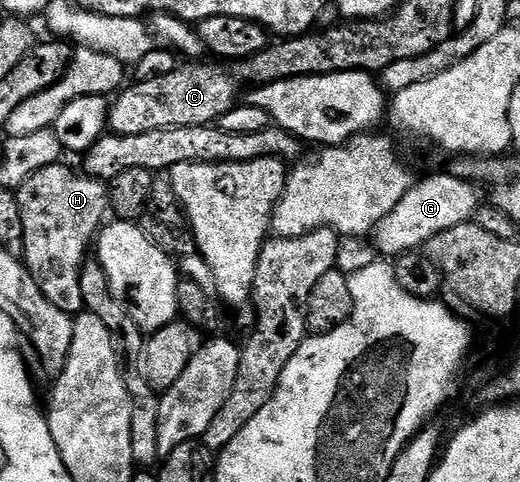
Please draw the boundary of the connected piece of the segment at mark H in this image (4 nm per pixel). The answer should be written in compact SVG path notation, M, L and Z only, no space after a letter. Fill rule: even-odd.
M55 165L45 167L32 173L24 181L24 185L17 188L16 194L20 201L20 221L24 221L24 249L21 258L30 271L30 276L40 285L40 293L56 305L56 309L65 315L74 317L83 310L82 294L80 293L80 273L82 267L88 262L92 244L103 226L110 206L110 193L105 182L94 179L85 173L77 173L70 167Z

